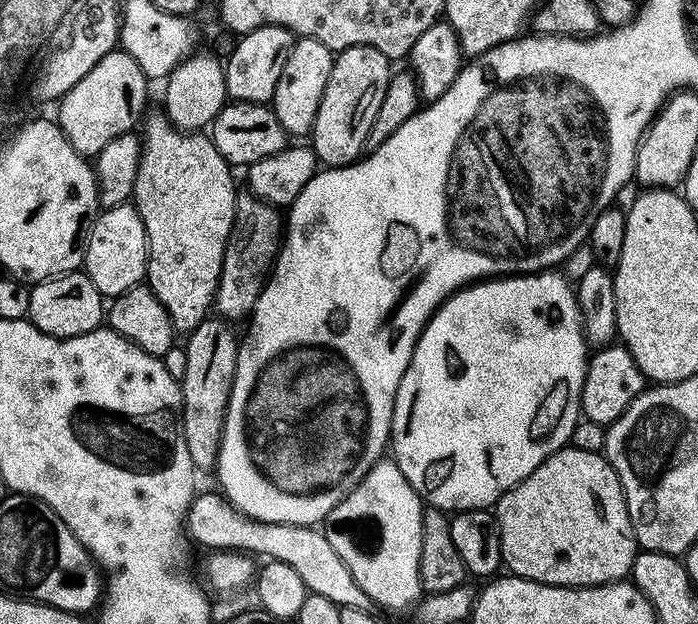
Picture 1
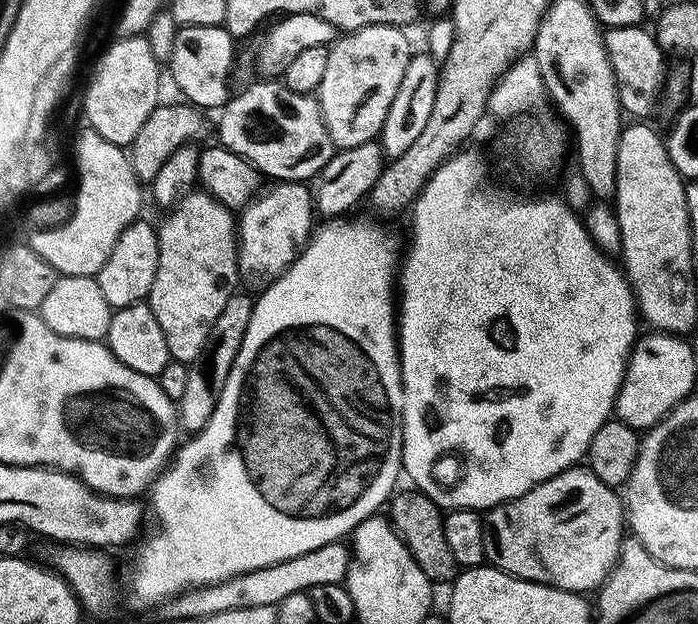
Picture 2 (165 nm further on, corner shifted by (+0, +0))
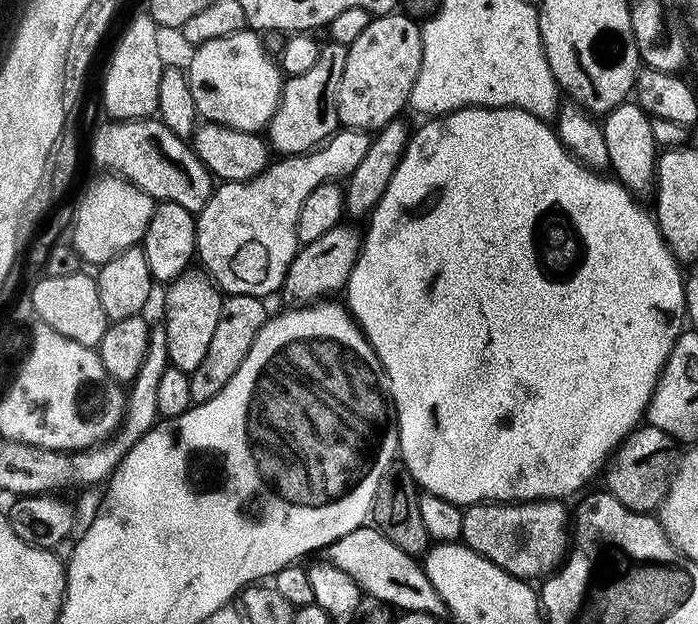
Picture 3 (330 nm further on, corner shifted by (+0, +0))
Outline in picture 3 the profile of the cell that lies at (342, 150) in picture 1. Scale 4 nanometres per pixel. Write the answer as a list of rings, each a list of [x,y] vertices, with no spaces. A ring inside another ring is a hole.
[[[395,11],[369,19],[366,30],[348,45],[346,70],[338,86],[336,105],[344,128],[379,130],[401,115],[422,66],[422,44],[421,25],[407,14]]]

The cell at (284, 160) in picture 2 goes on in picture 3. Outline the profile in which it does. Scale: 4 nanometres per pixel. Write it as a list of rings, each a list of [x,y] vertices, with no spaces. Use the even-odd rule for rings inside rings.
[[[328,42],[321,47],[318,62],[301,76],[289,76],[280,89],[280,104],[266,129],[266,139],[273,153],[281,157],[301,156],[320,147],[333,132],[337,131],[338,86],[342,82],[342,70],[346,70],[348,45]]]

